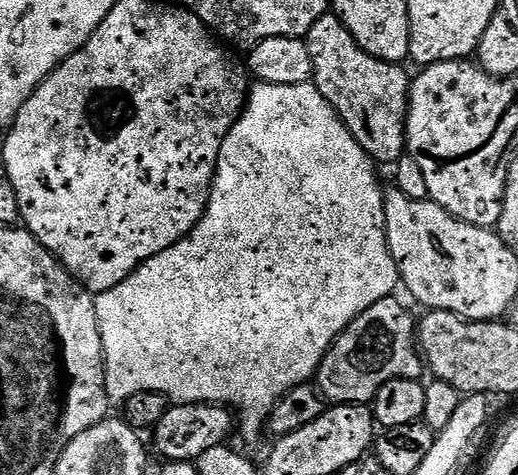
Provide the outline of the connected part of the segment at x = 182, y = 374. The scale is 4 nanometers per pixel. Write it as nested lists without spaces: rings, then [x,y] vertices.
[[[255,82],[249,88],[242,116],[238,118],[236,125],[232,125],[228,137],[224,137],[224,145],[220,145],[220,157],[214,170],[214,183],[210,187],[210,200],[198,224],[184,238],[176,241],[176,245],[164,249],[164,253],[156,253],[156,257],[144,260],[127,279],[120,281],[120,285],[116,285],[107,291],[99,291],[94,295],[96,317],[102,334],[102,353],[106,357],[106,398],[110,400],[111,404],[121,405],[126,402],[128,397],[132,397],[132,393],[151,391],[152,393],[165,395],[167,400],[174,405],[217,403],[223,407],[229,407],[240,416],[240,431],[242,427],[243,433],[250,439],[256,438],[261,431],[264,431],[270,418],[270,411],[278,404],[278,400],[283,399],[292,388],[300,386],[301,383],[311,382],[317,376],[318,367],[330,352],[330,346],[345,333],[349,323],[356,321],[356,317],[360,317],[360,313],[372,309],[372,305],[376,305],[376,301],[391,298],[397,292],[394,290],[399,290],[398,266],[388,249],[388,241],[386,240],[386,214],[384,213],[384,201],[382,200],[384,187],[378,184],[378,175],[374,170],[376,170],[376,164],[370,158],[370,154],[356,141],[356,137],[352,137],[352,133],[344,125],[344,121],[339,117],[338,112],[334,110],[334,106],[319,93],[313,82],[301,83],[300,85],[272,85],[271,83]]]

